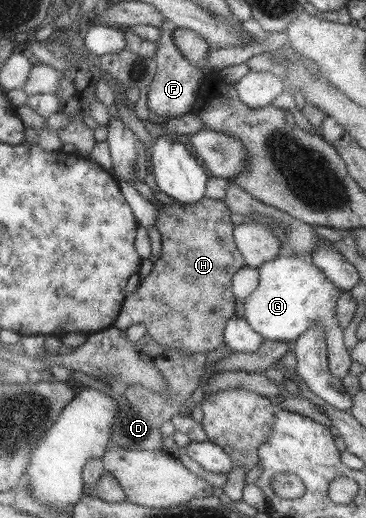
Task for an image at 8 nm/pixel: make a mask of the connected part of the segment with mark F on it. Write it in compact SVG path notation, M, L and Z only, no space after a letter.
M161 29L159 40L156 42L156 73L149 83L147 93L147 110L165 118L179 117L193 109L197 100L198 87L202 85L204 76L202 71L190 65L187 59L177 50L174 45L172 31Z

